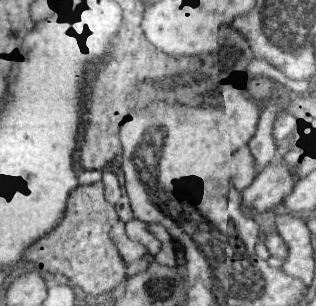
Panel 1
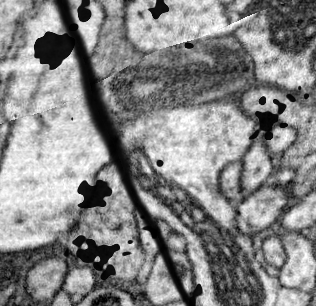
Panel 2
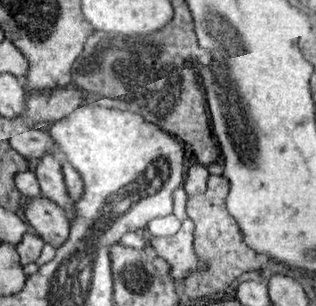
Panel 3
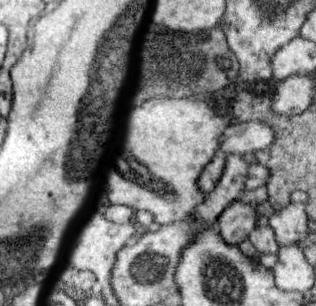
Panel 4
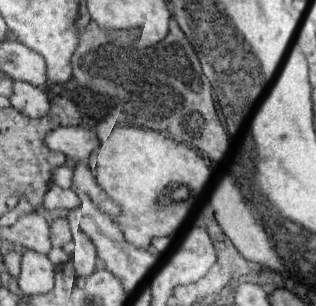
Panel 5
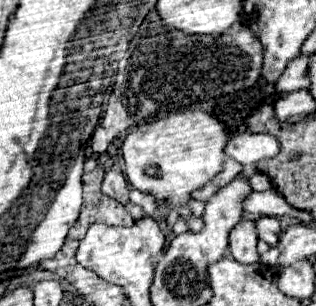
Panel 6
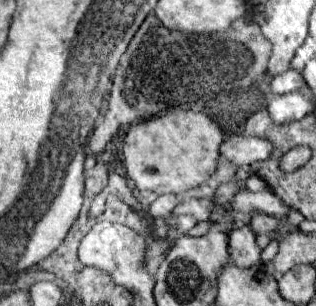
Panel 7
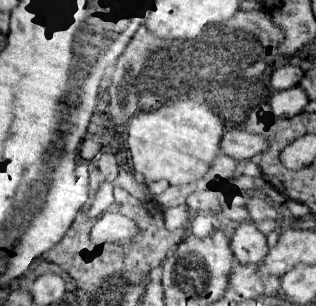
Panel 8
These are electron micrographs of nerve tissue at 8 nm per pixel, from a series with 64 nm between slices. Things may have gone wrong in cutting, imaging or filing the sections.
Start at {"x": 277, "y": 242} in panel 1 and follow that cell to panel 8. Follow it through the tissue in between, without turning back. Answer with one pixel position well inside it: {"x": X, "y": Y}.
{"x": 261, "y": 211}

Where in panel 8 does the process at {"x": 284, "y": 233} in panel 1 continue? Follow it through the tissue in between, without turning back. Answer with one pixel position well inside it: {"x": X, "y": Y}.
{"x": 302, "y": 285}

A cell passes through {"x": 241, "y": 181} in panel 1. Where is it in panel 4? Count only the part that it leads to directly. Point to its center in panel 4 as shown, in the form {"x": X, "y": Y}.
{"x": 212, "y": 174}

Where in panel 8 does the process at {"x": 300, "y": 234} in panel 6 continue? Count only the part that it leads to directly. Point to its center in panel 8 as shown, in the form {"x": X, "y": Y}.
{"x": 295, "y": 246}

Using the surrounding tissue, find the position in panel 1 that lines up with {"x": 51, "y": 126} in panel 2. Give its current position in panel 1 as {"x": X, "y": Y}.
{"x": 24, "y": 148}

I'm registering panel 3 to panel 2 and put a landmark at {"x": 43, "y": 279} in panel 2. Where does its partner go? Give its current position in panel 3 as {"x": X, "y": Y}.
{"x": 288, "y": 292}

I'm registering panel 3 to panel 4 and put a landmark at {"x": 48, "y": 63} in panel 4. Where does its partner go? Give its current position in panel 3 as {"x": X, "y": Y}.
{"x": 279, "y": 58}

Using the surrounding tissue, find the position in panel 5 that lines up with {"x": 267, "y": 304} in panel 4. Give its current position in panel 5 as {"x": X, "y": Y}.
{"x": 61, "y": 304}

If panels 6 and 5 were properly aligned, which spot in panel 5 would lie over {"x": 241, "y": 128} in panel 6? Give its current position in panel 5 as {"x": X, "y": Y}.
{"x": 89, "y": 124}

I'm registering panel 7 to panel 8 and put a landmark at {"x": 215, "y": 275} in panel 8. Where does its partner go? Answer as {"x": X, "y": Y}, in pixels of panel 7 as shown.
{"x": 210, "y": 283}

